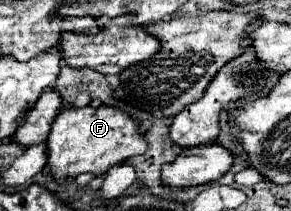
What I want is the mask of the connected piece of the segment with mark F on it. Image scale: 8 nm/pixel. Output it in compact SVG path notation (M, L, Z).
M89 104L83 108L73 106L59 112L47 138L47 150L49 150L47 164L55 178L79 176L83 172L93 172L99 176L105 174L111 166L143 154L143 150L147 150L147 142L143 142L139 122L133 120L127 112L113 106L93 108Z

